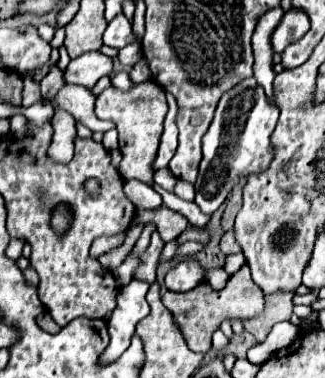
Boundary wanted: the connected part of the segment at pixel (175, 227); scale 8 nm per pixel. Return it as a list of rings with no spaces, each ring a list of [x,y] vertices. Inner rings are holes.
[[[164,208],[164,210],[138,210],[134,222],[156,224],[164,242],[180,236],[188,228],[188,220],[180,212],[170,212],[168,208]]]

